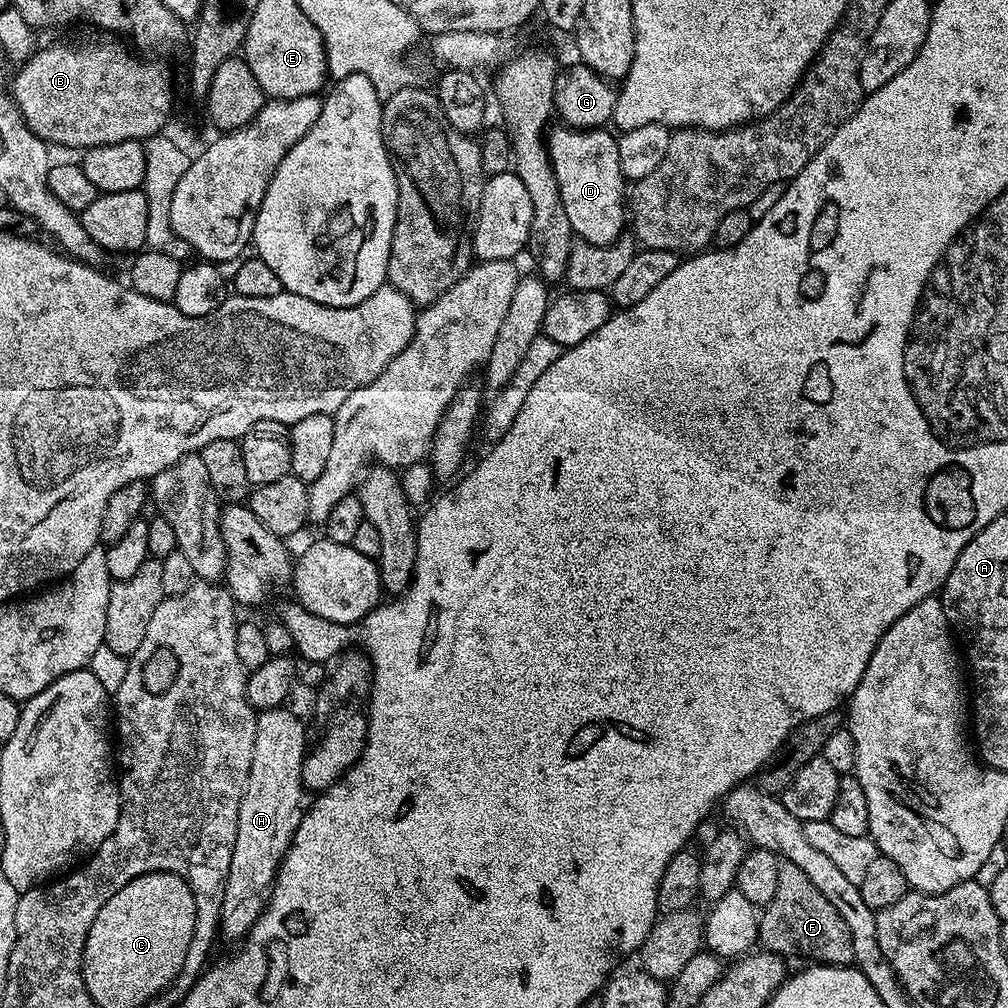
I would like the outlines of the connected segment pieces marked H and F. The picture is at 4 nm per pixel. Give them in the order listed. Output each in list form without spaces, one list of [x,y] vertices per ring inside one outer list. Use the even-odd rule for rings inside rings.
[[[279,706],[277,708],[263,709],[256,718],[256,733],[254,734],[254,758],[250,762],[250,774],[246,778],[246,786],[242,794],[242,802],[238,806],[238,834],[234,838],[234,854],[230,858],[230,874],[226,878],[226,886],[224,887],[224,897],[222,898],[222,910],[220,911],[220,931],[219,935],[224,936],[228,940],[236,940],[235,942],[243,941],[247,936],[248,931],[254,926],[254,922],[260,917],[260,913],[264,910],[266,897],[272,891],[272,883],[276,881],[276,872],[280,869],[280,862],[284,859],[286,850],[292,845],[294,834],[300,825],[300,819],[305,813],[306,789],[304,783],[300,781],[300,771],[304,765],[306,755],[306,744],[304,748],[304,724],[292,712],[287,712],[287,707]]]
[[[780,860],[778,890],[774,890],[772,901],[763,905],[759,917],[760,935],[758,944],[763,951],[775,952],[785,958],[805,956],[808,959],[805,961],[816,966],[833,964],[843,968],[852,964],[854,942],[850,942],[850,930],[846,930],[846,922],[842,922],[842,914],[838,914],[838,910],[834,910],[834,906],[830,906],[830,902],[826,902],[826,897],[818,890],[818,886],[814,886],[814,882],[810,878],[806,878],[806,874],[802,874],[802,870],[798,870],[798,866],[794,866],[794,862]]]

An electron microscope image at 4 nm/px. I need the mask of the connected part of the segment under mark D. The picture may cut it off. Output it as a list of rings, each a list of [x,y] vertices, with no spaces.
[[[567,126],[553,127],[547,133],[548,157],[558,178],[558,190],[562,194],[562,206],[566,206],[566,218],[570,218],[573,233],[579,239],[594,246],[612,244],[626,232],[626,181],[622,166],[618,166],[618,139],[608,130],[577,130]]]

